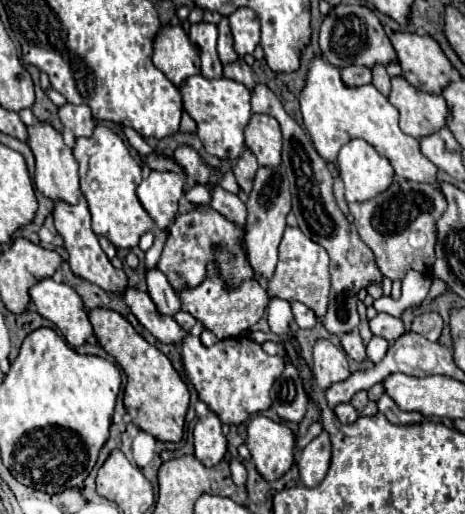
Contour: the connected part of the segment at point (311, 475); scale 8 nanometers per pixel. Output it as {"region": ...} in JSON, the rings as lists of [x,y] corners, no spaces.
{"region":[[[322,431],[302,449],[298,457],[298,469],[300,479],[306,487],[316,487],[326,477],[330,467],[330,449],[332,445],[326,431]]]}

